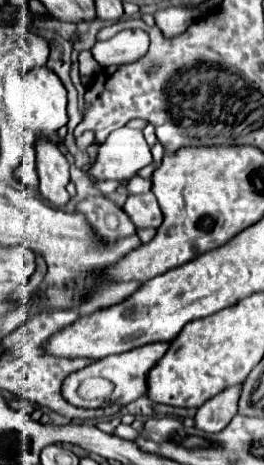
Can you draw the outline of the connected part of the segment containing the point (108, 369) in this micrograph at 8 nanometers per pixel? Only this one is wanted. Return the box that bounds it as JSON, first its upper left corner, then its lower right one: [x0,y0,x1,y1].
[61,343,169,407]

